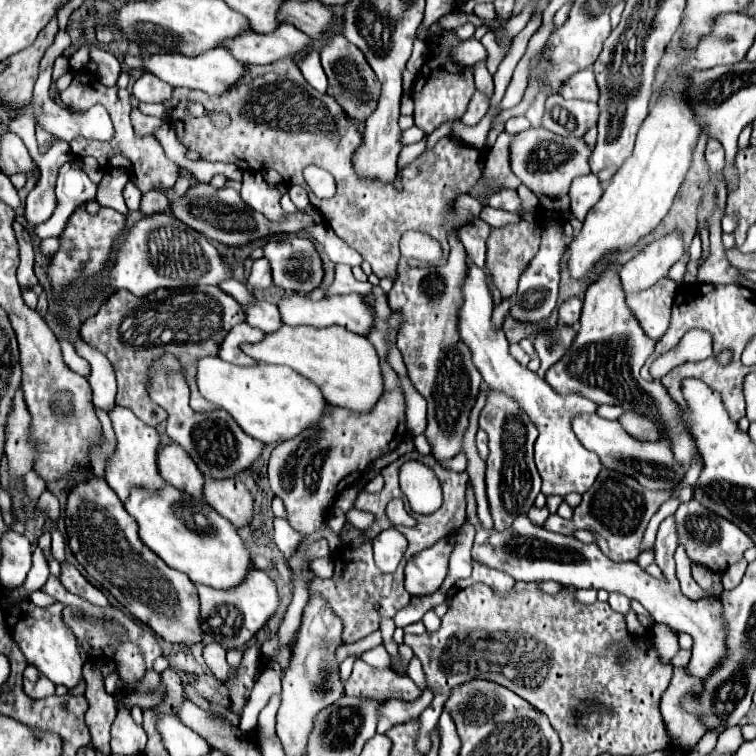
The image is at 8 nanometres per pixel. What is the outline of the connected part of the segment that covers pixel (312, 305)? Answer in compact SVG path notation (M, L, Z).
M287 294L279 300L277 304L279 308L279 314L281 314L281 320L285 324L291 324L291 326L297 326L297 324L309 324L309 326L317 326L317 328L323 328L323 326L343 326L355 334L361 334L365 336L371 326L373 326L373 312L371 308L363 302L363 296L361 294L347 294L347 296L327 296L327 298L321 298L321 300L311 300L307 294Z

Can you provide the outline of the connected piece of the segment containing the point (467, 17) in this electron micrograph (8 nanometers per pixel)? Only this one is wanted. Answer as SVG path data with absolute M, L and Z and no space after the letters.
M453 10L449 14L441 17L438 20L440 26L445 30L454 30L461 24L465 24L467 22L472 22L475 24L475 27L479 27L484 24L484 21L479 17L475 16L475 14L465 14L461 13L458 10Z

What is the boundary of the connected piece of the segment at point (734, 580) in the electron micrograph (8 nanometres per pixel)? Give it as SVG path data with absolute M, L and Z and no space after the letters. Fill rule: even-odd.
M739 560L731 568L727 568L727 572L723 574L723 586L725 586L725 590L733 590L735 586L739 586L739 582L745 576L745 568L747 568L745 560Z

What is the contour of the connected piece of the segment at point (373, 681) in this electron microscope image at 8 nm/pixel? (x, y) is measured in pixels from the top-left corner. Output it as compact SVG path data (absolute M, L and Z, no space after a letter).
M361 658L353 664L353 674L345 684L345 694L349 696L363 696L375 700L415 700L422 695L409 676L397 676L391 668L373 668L365 664Z

